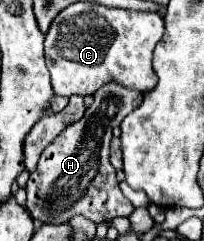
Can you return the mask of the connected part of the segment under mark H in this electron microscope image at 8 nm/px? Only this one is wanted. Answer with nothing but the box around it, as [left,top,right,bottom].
[26,82,142,224]

